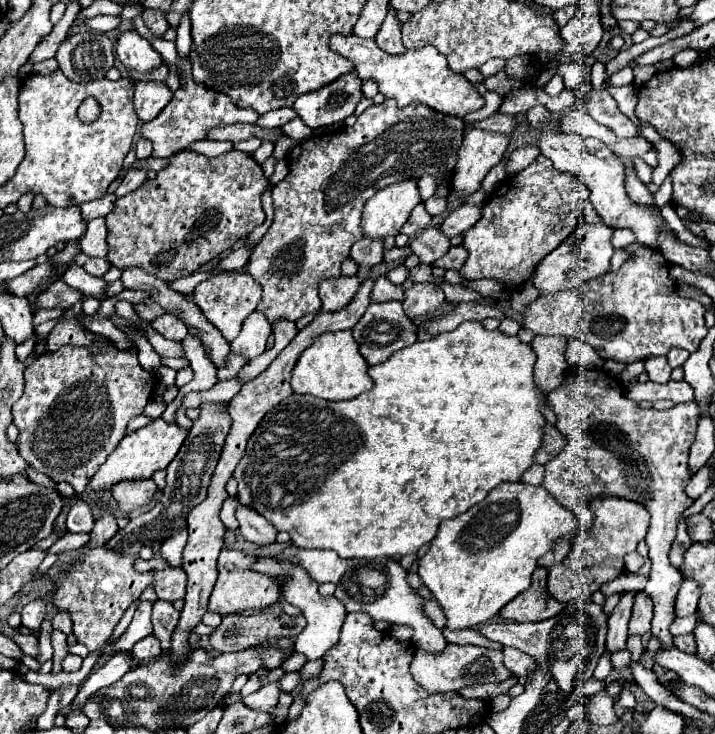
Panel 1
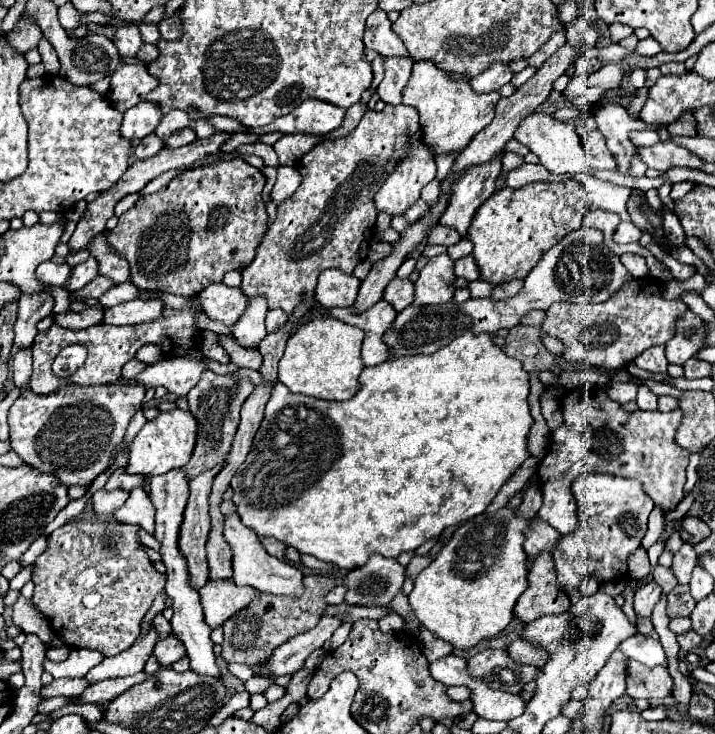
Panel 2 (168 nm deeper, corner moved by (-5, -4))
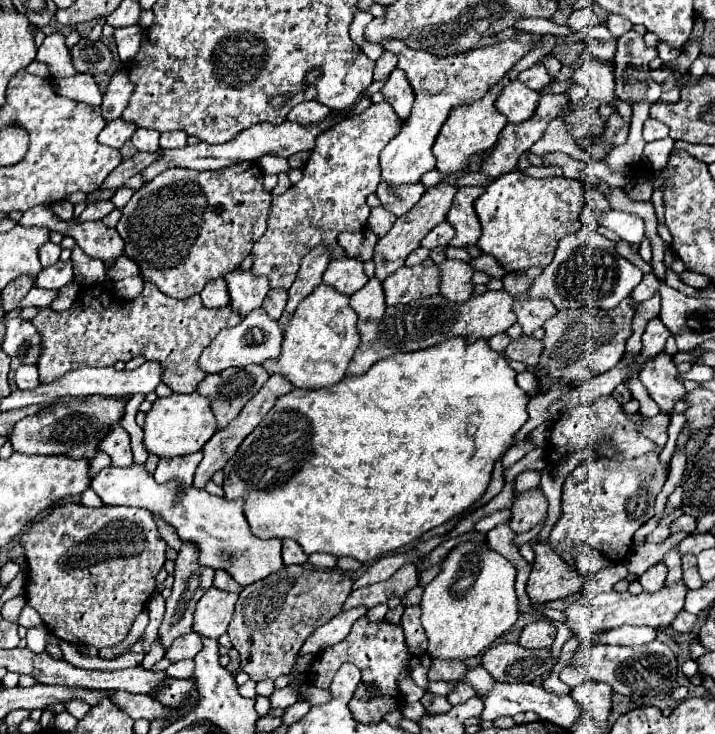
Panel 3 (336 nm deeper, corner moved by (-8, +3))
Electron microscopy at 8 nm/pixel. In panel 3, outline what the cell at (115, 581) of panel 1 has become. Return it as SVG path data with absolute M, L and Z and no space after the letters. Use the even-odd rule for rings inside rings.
M66 502L40 516L20 536L20 542L26 546L26 560L30 566L30 574L26 578L28 604L60 640L76 646L88 644L98 650L116 646L126 638L136 616L144 610L152 594L156 574L162 570L166 560L166 542L160 538L150 512L132 506L88 508L84 504Z

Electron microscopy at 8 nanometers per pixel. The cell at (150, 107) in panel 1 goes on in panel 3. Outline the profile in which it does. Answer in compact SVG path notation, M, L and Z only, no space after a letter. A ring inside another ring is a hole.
M116 118L106 124L106 128L100 132L100 142L112 148L122 148L128 138L136 132L136 122L126 122L124 118Z

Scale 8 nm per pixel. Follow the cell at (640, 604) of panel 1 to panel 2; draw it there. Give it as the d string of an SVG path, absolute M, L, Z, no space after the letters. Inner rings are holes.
M647 581L635 593L635 611L643 617L649 617L653 605L659 601L659 597L661 597L661 587L655 581Z

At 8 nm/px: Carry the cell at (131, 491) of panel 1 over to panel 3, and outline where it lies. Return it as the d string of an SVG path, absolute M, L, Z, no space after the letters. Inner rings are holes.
M112 426L112 432L108 432L104 442L100 444L100 450L104 450L112 458L112 466L116 468L128 468L132 464L130 436L122 426Z

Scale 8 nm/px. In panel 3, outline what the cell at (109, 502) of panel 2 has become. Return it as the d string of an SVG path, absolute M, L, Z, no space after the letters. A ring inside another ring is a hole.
M132 464L130 468L104 468L92 482L90 488L100 496L104 504L128 504L146 508L154 514L160 514L170 526L176 528L180 540L192 540L200 550L200 564L210 566L214 570L226 570L242 588L270 576L284 568L282 562L282 542L276 538L260 540L252 534L246 516L244 516L244 500L226 500L208 494L206 490L188 488L184 498L176 502L176 484L156 484L152 474L146 472L144 466Z

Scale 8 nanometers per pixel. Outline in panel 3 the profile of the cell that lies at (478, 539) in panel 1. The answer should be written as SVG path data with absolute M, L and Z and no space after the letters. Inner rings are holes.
M466 540L454 546L440 564L440 574L424 586L420 600L428 652L436 658L472 658L490 646L518 620L514 592L516 566L490 548L488 540Z

